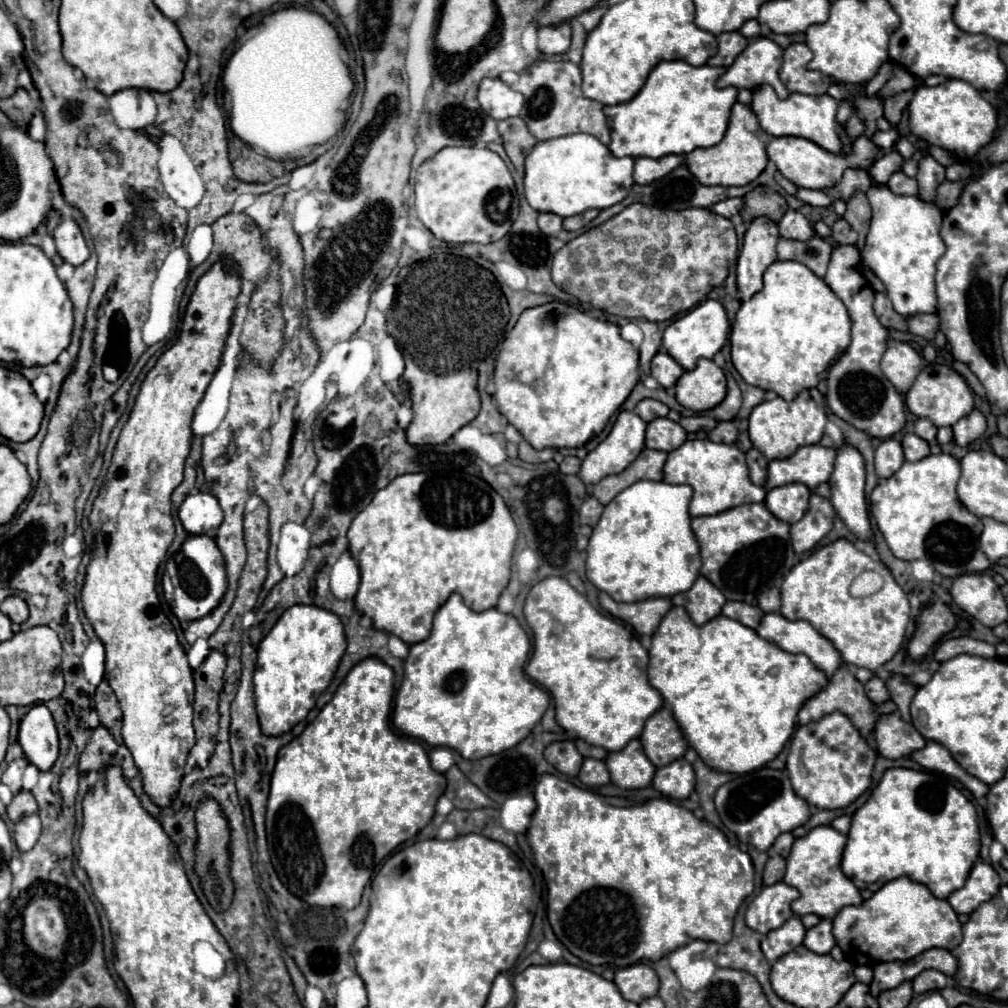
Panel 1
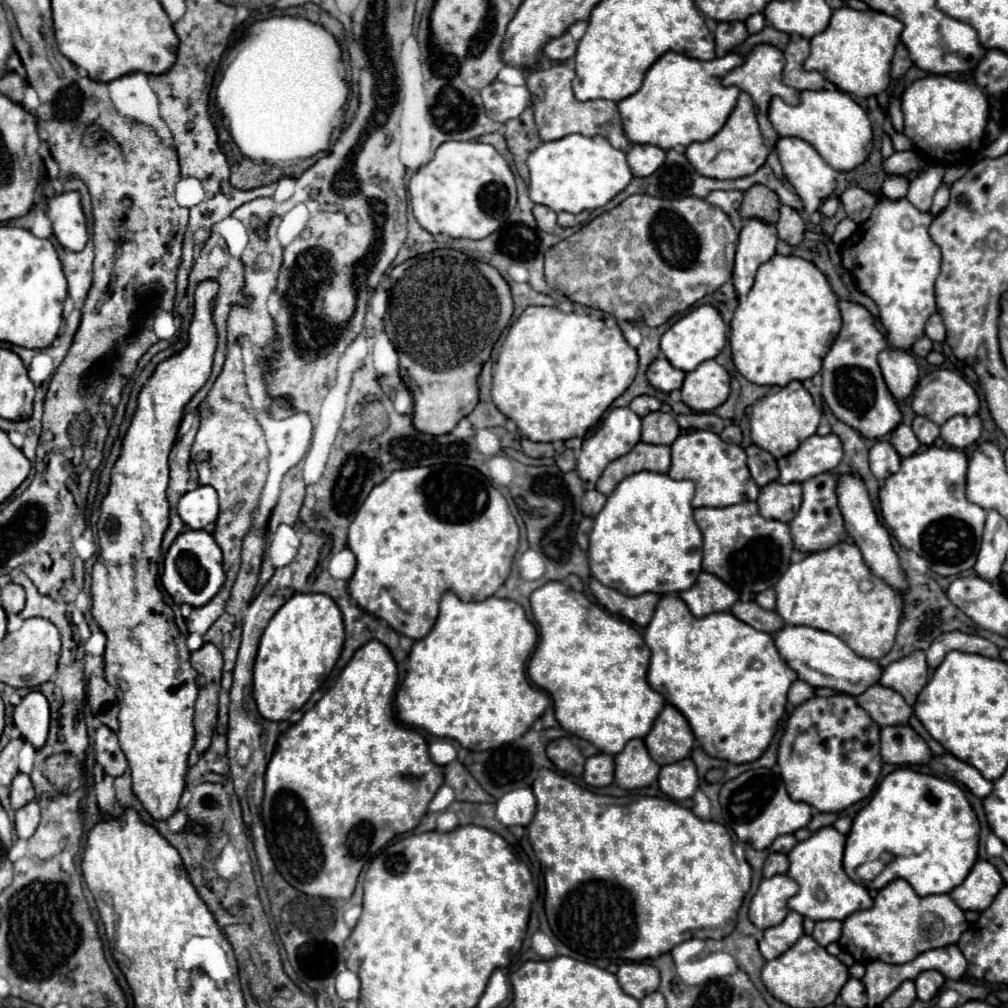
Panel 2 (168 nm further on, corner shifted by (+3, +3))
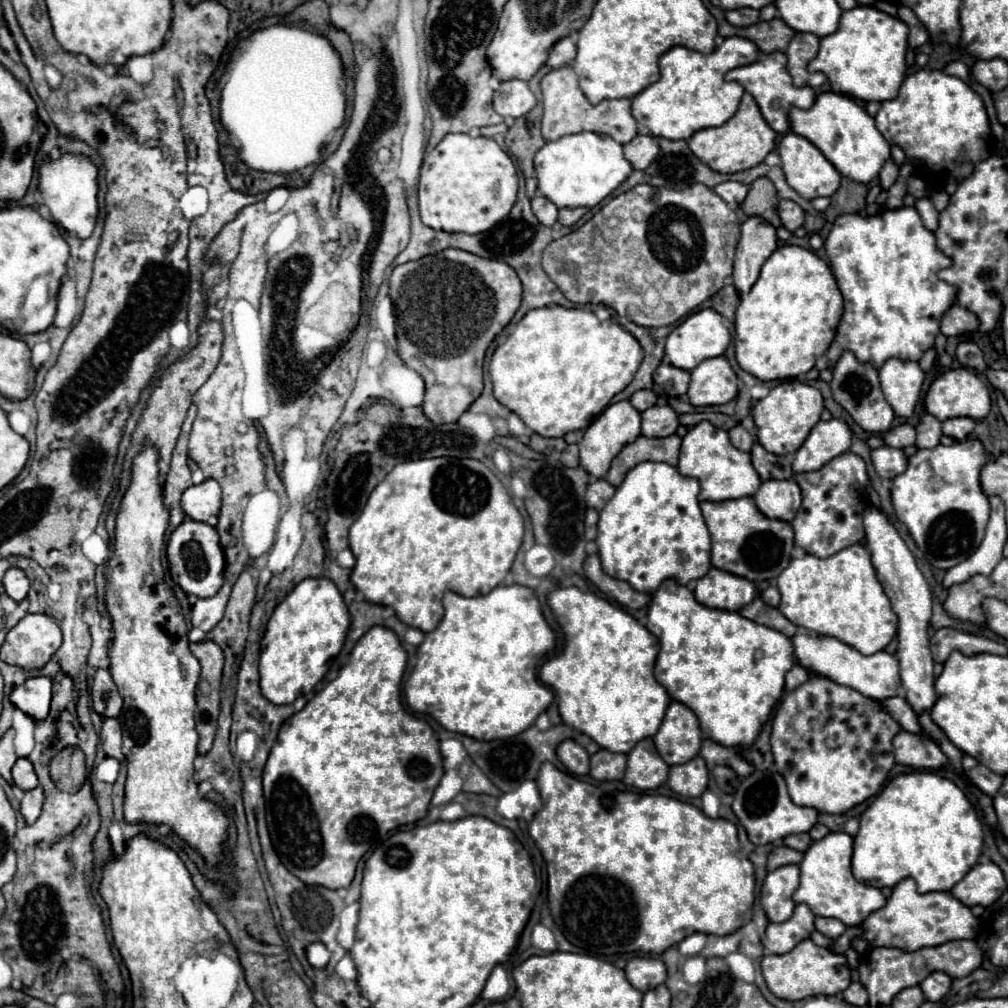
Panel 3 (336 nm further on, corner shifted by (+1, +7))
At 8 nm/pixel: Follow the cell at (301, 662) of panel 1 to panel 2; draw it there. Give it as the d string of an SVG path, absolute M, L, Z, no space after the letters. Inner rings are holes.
M293 595L261 635L253 669L253 699L259 713L269 721L287 721L291 713L299 711L331 673L343 649L343 639L343 617L329 595Z

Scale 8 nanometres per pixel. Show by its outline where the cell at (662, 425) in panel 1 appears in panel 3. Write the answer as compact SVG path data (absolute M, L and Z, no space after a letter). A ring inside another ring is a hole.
M653 405L641 413L641 433L645 437L669 437L679 427L679 415L669 405ZM645 419L645 431L643 431Z

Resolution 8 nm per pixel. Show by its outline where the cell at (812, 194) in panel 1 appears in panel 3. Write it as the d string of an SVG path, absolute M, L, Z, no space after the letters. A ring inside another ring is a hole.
M771 53L771 55L763 55L759 61L751 63L751 65L743 65L743 67L737 67L737 69L731 69L727 75L725 75L727 81L737 81L745 87L745 91L749 91L765 121L771 125L773 131L777 133L783 133L789 129L789 111L793 107L797 109L809 109L815 101L815 91L809 89L809 87L795 87L789 73L787 73L787 57L785 53Z

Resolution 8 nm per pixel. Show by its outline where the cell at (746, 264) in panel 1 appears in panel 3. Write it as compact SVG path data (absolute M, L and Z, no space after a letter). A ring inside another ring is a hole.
M749 217L741 225L741 239L735 253L733 285L741 295L747 295L759 277L761 265L777 249L775 227L761 217Z

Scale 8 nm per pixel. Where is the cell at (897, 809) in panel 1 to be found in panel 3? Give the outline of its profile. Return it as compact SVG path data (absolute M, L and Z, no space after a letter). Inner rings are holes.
M907 773L891 779L875 801L861 815L861 829L855 837L853 875L857 881L877 889L895 887L899 881L913 877L921 893L951 891L957 881L977 863L983 847L983 827L965 793L949 779L935 773Z

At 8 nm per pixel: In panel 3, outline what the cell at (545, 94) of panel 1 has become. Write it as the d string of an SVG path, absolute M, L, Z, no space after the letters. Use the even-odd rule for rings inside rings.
M571 67L553 69L541 79L541 91L543 91L543 121L541 131L547 141L555 141L559 137L579 133L579 131L593 131L593 133L605 133L613 137L617 143L625 145L637 135L637 121L631 115L631 101L629 99L607 99L599 105L591 105L583 91L579 89L577 75Z

